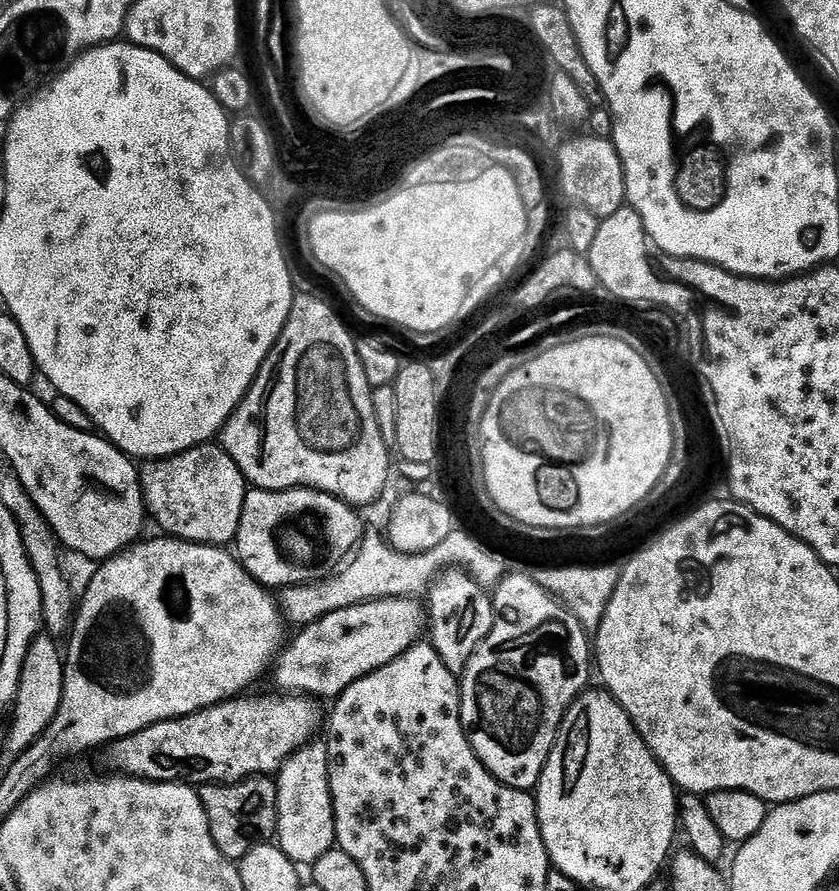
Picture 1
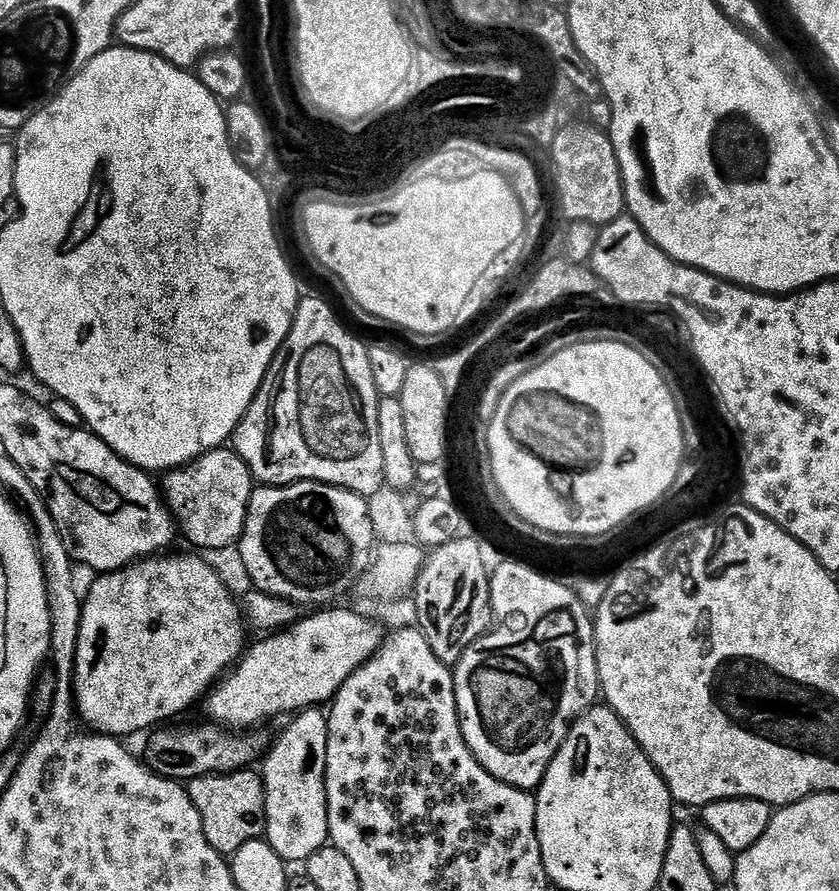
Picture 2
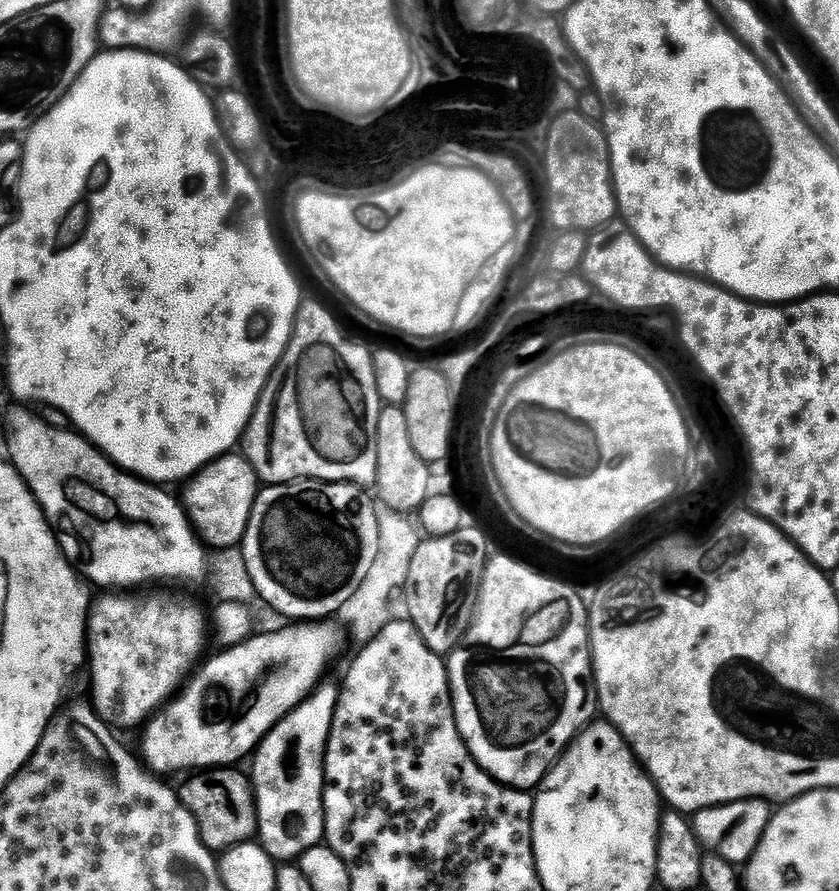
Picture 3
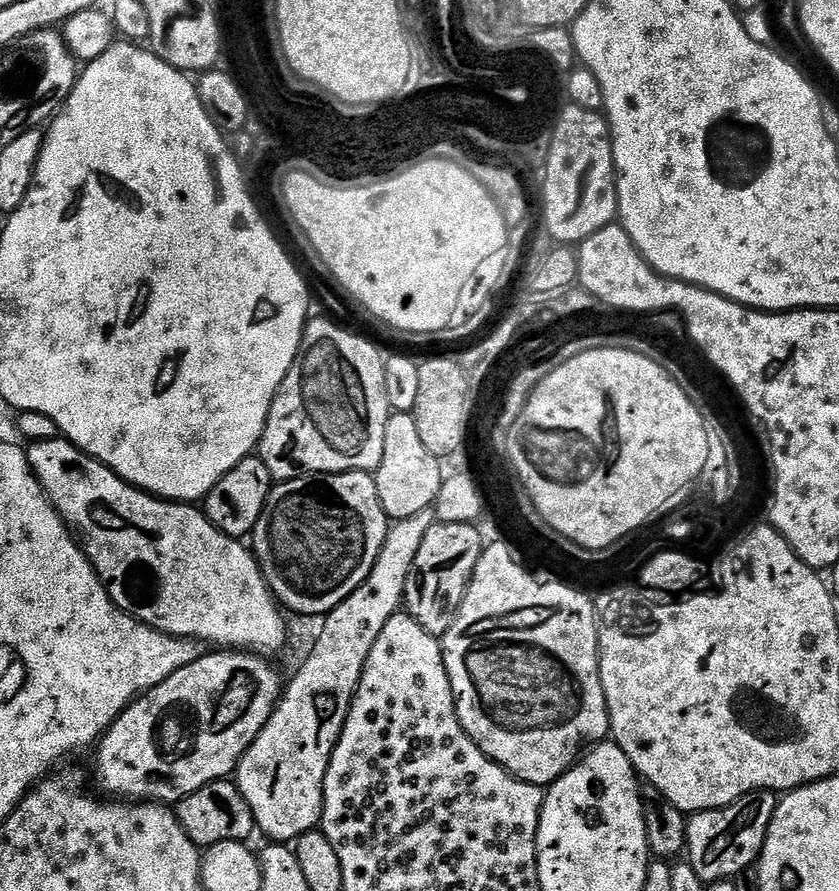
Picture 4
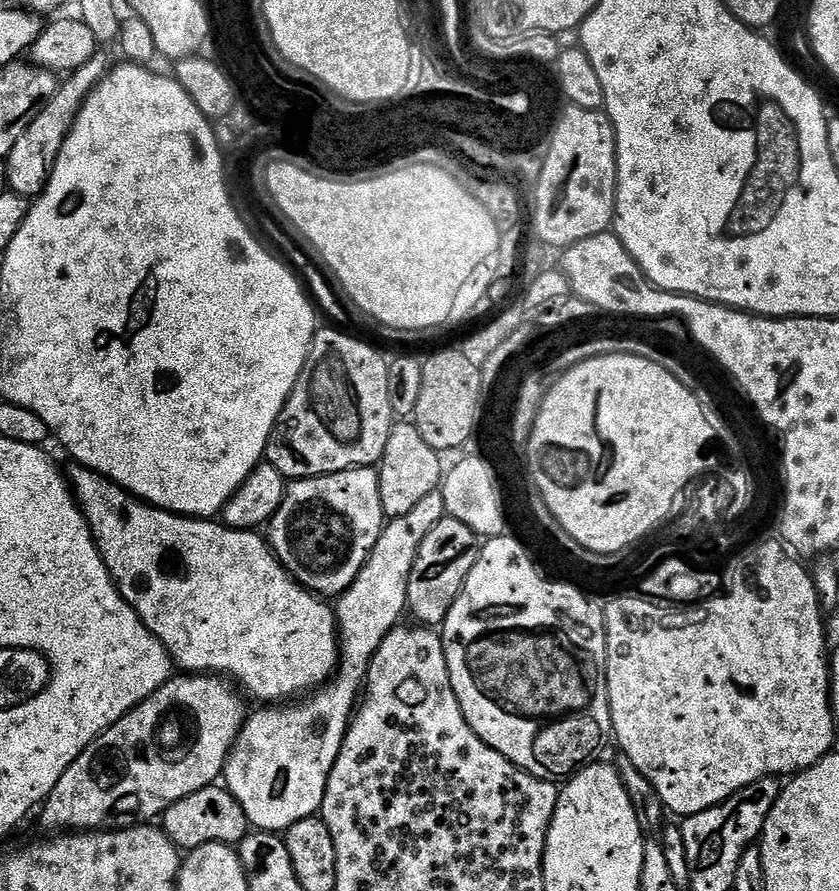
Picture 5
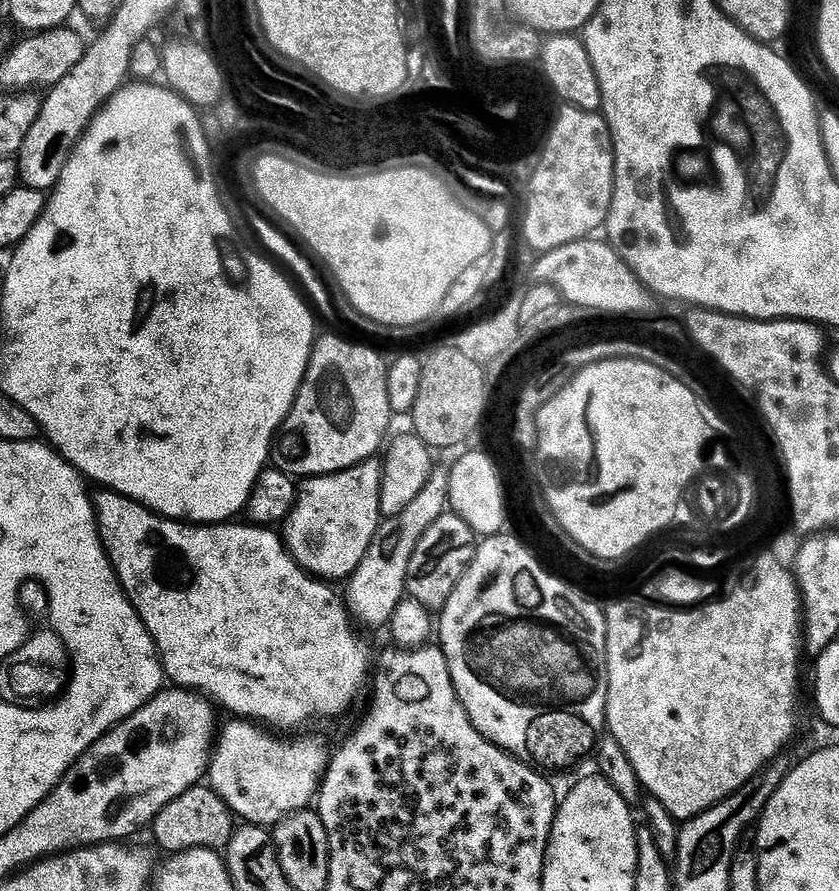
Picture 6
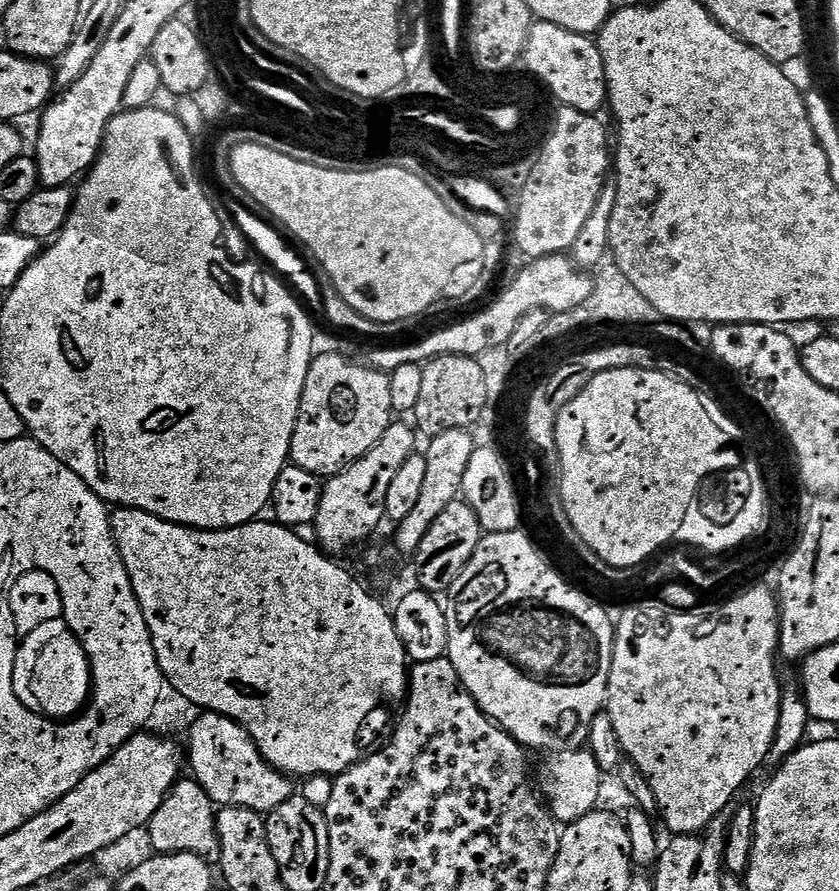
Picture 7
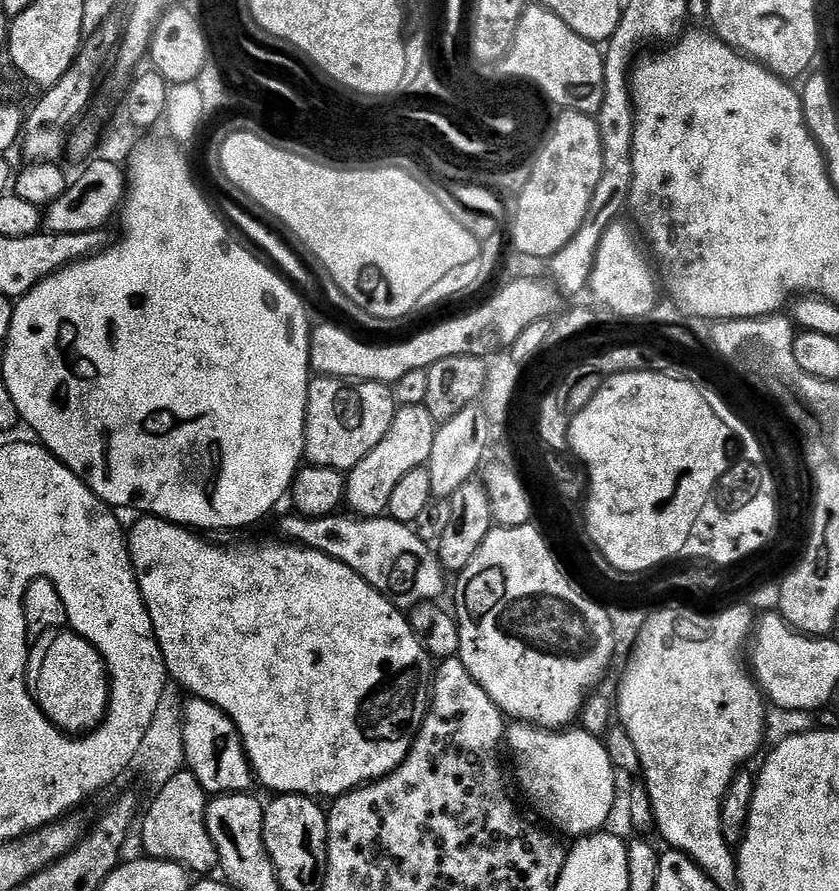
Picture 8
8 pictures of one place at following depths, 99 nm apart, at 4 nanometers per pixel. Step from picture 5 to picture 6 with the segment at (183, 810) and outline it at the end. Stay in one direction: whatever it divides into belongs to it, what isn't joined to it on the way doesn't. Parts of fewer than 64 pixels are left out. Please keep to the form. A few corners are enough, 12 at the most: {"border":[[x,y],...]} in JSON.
{"border":[[211,787],[174,798],[150,825],[168,854],[227,849],[234,813]]}

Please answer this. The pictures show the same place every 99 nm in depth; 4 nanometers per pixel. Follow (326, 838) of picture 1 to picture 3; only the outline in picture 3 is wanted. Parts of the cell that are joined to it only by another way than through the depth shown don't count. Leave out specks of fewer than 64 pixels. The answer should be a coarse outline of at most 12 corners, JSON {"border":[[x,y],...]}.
{"border":[[320,682],[251,757],[258,840],[295,861],[324,834],[340,688]]}

